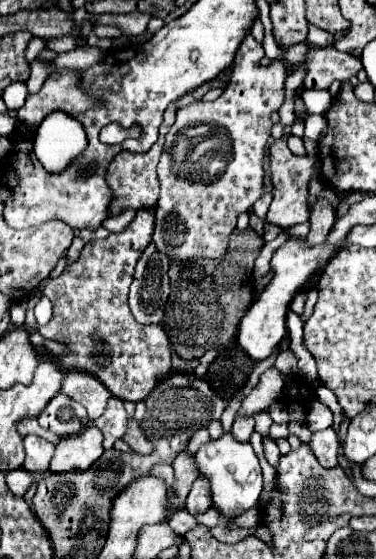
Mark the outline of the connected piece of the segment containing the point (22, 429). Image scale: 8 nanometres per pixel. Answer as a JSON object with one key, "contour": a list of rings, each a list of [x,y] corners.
{"contour":[[[22,419],[22,421],[16,425],[16,429],[18,429],[18,433],[20,433],[22,437],[28,435],[28,433],[36,433],[36,435],[40,435],[40,437],[52,441],[52,443],[58,443],[58,441],[60,441],[60,437],[54,437],[54,435],[50,435],[50,431],[46,431],[44,427],[40,427],[36,419]]]}

